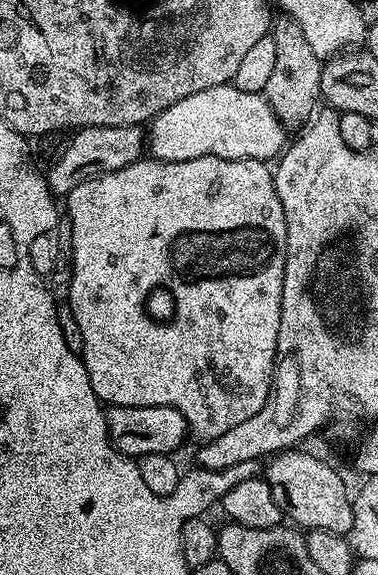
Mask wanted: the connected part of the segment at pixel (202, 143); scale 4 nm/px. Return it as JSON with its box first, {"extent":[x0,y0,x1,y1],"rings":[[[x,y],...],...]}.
{"extent":[148,83,288,163],"rings":[[[231,83],[196,91],[172,103],[172,107],[159,113],[148,129],[148,149],[159,161],[183,161],[197,157],[219,157],[220,159],[243,161],[251,157],[253,161],[270,163],[287,148],[286,133],[288,133],[287,126],[283,125],[282,120],[274,114],[262,93],[240,91]]]}

